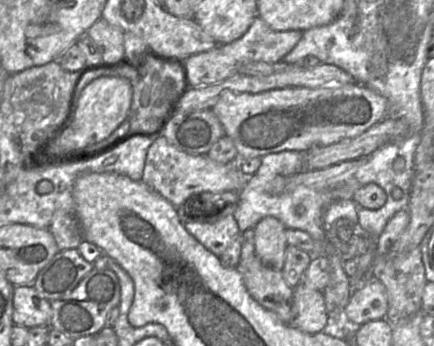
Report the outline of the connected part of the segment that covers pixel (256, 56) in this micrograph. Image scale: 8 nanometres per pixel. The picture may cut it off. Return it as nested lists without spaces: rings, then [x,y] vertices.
[[[256,16],[247,32],[239,39],[229,44],[219,45],[211,50],[194,54],[184,60],[189,83],[192,87],[217,84],[237,74],[240,67],[248,62],[279,62],[294,49],[302,35],[303,31],[301,30],[273,30],[260,16]]]

